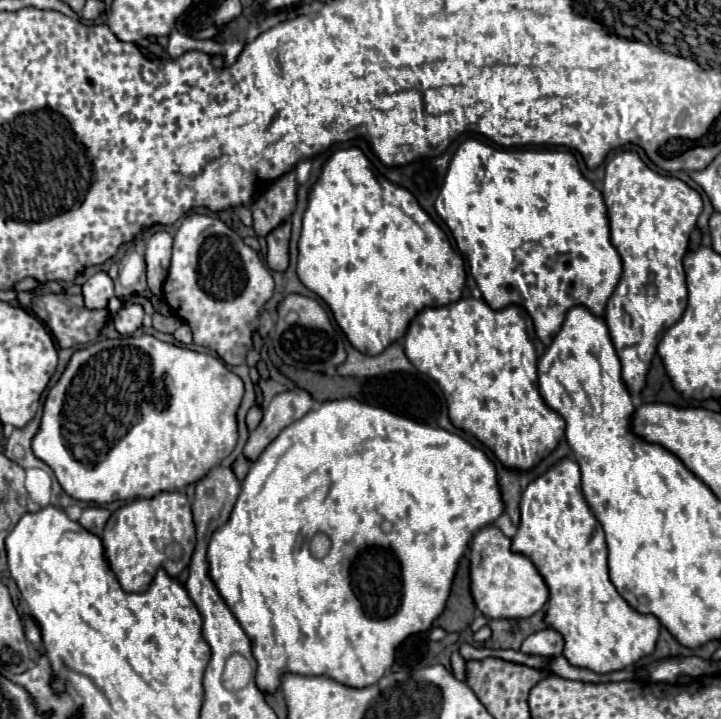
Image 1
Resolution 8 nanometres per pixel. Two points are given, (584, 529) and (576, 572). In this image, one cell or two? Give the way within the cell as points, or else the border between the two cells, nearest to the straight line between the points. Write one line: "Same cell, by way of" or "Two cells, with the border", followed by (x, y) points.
Same cell, by way of (572, 535)

